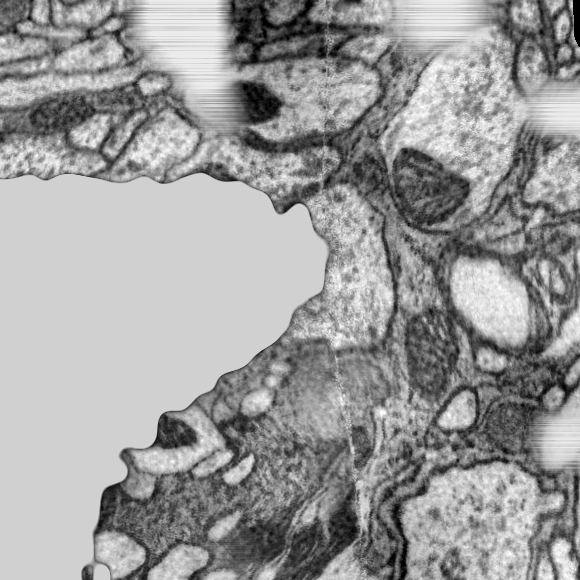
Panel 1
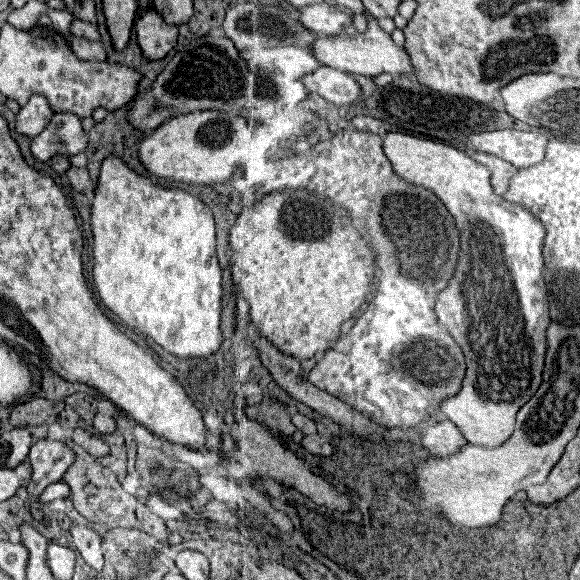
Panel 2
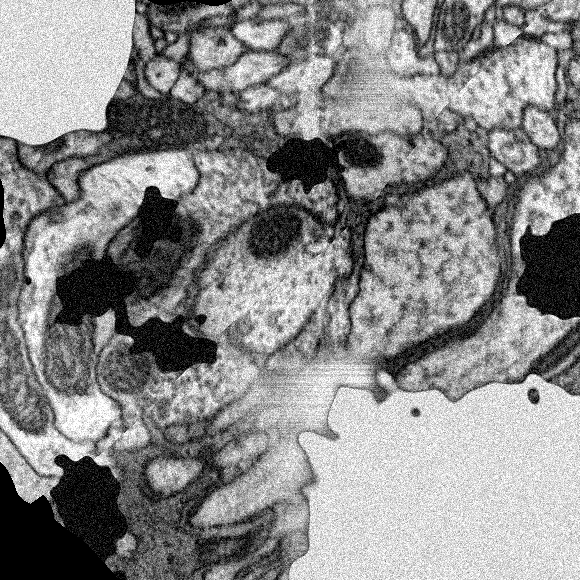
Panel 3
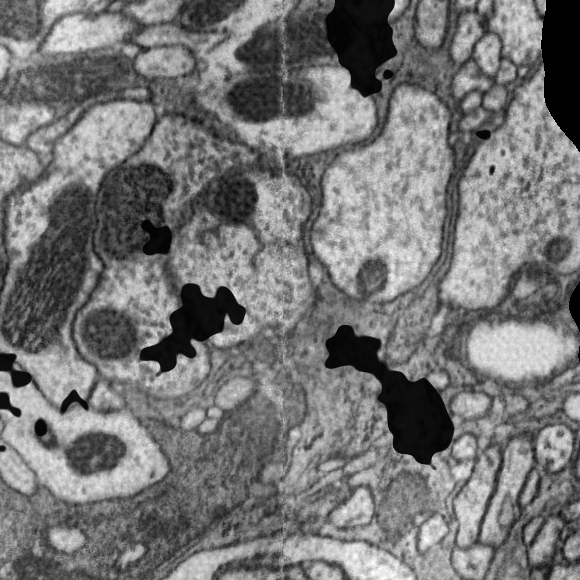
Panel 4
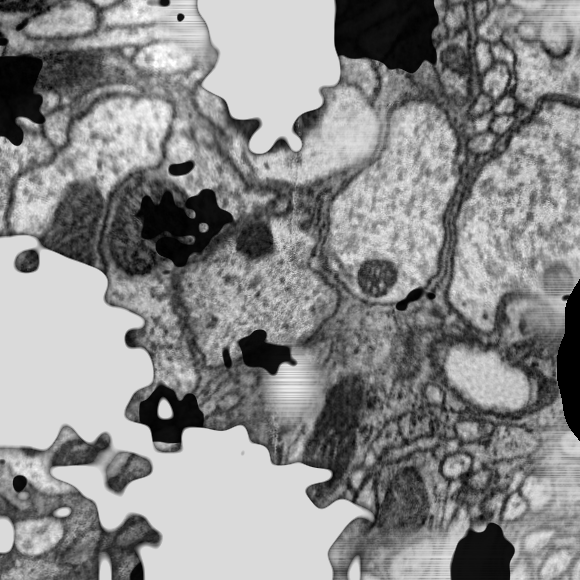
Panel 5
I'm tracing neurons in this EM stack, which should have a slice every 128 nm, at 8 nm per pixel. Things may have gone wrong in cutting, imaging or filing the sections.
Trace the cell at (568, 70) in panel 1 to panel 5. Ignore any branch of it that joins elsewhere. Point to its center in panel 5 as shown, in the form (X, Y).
(482, 144)

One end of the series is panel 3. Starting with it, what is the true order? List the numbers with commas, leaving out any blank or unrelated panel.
3, 2, 4, 5, 1

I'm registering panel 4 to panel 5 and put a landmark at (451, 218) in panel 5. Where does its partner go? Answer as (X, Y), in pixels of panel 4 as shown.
(458, 193)

